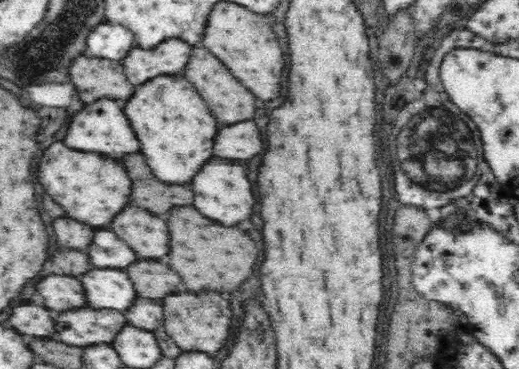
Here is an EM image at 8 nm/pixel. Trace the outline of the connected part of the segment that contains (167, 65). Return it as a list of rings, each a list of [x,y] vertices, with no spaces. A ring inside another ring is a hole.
[[[172,39],[172,41],[164,41],[164,45],[158,45],[152,51],[134,49],[124,59],[124,71],[132,85],[142,85],[158,75],[174,75],[184,71],[190,55],[192,55],[190,45]]]

